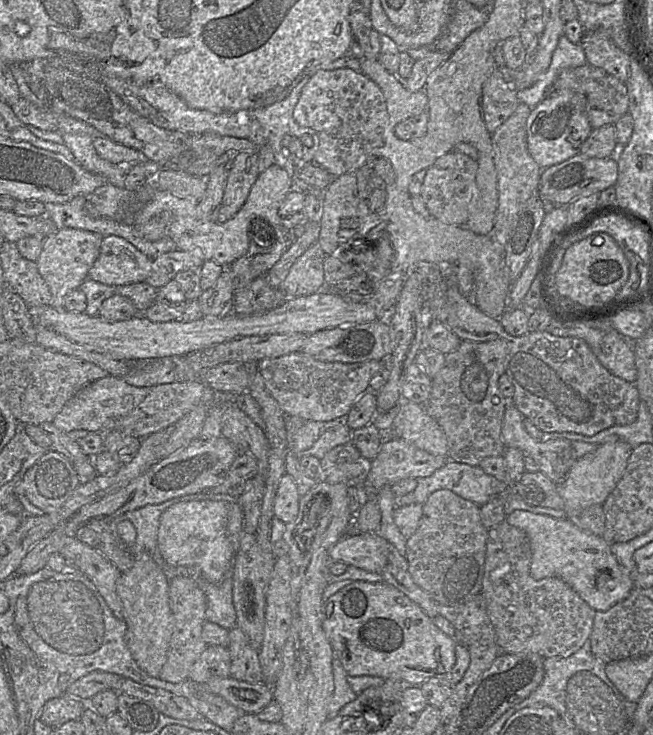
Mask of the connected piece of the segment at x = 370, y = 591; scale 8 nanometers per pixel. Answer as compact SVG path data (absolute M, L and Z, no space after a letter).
M353 581L321 605L322 628L336 658L349 676L378 676L421 685L432 677L449 677L458 642L434 623L423 609L385 582Z

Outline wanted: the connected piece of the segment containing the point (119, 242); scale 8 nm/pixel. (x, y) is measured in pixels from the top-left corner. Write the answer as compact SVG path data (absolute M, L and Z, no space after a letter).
M106 235L87 278L107 285L144 282L150 272L151 261L152 258L126 239Z

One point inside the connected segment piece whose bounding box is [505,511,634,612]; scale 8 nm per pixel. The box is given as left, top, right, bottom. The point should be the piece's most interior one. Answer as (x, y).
(584, 561)

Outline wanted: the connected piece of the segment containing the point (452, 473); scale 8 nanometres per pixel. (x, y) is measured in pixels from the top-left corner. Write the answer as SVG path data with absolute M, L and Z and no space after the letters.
M447 461L445 465L436 470L432 475L417 480L417 486L412 491L415 498L414 502L423 505L428 497L438 490L450 490L456 495L474 502L482 507L487 504L494 496L504 493L510 486L497 480L491 475L486 474L480 466L471 466L464 463Z

